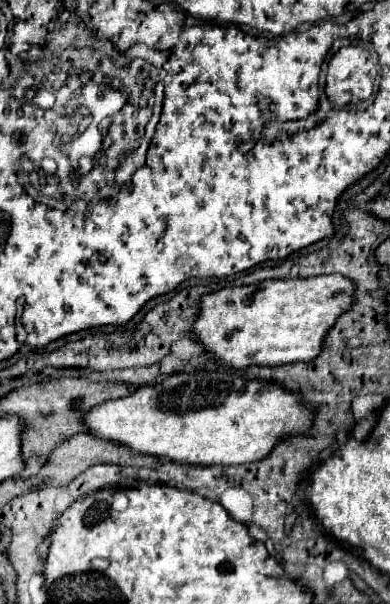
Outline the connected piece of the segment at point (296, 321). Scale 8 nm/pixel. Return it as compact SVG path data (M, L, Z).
M341 274L265 280L253 286L221 288L201 296L199 314L191 328L203 352L217 364L231 368L247 366L283 366L291 362L313 360L327 330L337 316L351 306L353 282Z

